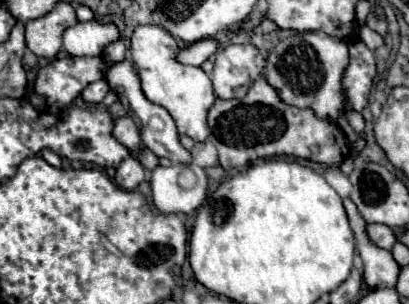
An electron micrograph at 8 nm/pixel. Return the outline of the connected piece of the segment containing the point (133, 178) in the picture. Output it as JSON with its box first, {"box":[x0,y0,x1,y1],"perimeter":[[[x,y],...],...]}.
{"box":[114,157,144,191],"perimeter":[[[128,157],[128,159],[124,159],[124,163],[118,165],[114,181],[120,187],[132,191],[132,189],[136,189],[140,185],[140,181],[144,181],[144,167],[134,157]]]}

